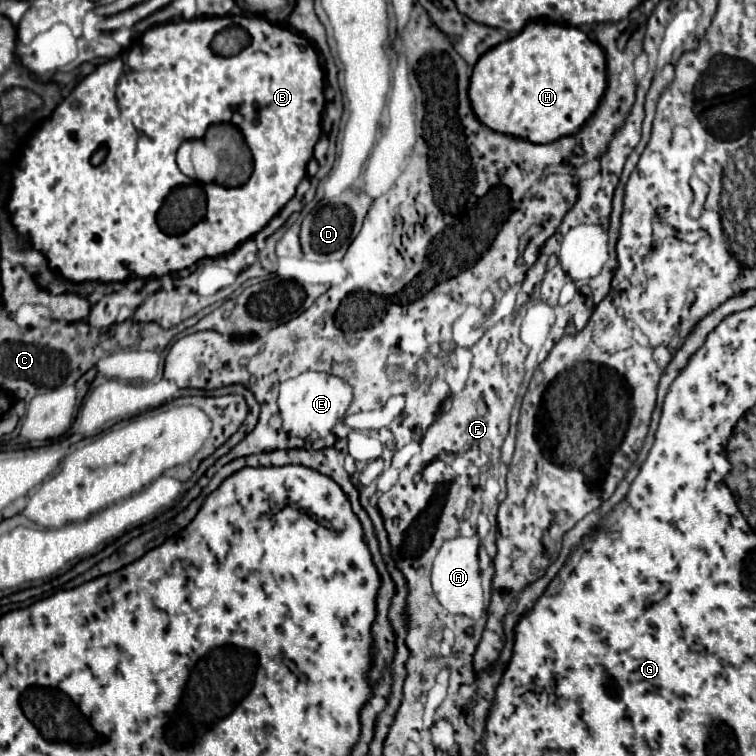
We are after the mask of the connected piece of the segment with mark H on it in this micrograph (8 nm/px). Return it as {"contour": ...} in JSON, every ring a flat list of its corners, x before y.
{"contour":[[531,22,517,36,493,46,477,60,467,92,477,120,493,132,517,136,533,144,547,144,575,134,585,124,585,120,595,112,605,92,605,84,605,54,597,42,589,40,589,36,575,26]]}

